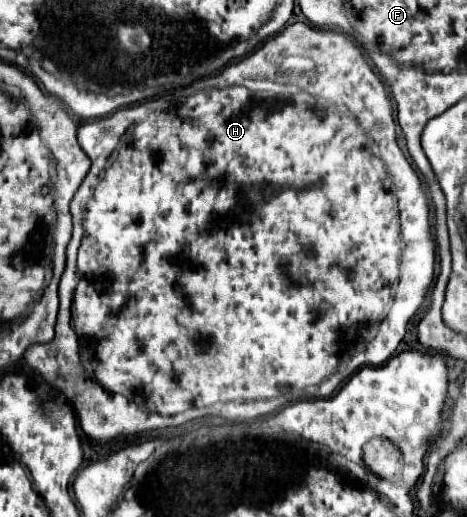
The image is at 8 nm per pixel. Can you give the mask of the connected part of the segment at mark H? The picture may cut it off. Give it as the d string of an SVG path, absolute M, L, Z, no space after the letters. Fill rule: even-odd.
M298 22L298 23L294 23L294 24L292 24L292 25L295 25L295 27L297 27L297 35L304 35L304 39L306 39L306 47L304 47L304 49L306 49L306 57L310 57L310 59L312 59L312 61L314 61L314 63L316 63L316 69L314 69L314 77L312 77L312 81L314 81L314 87L316 87L316 93L318 93L318 95L320 95L320 97L324 97L324 99L328 99L328 101L334 101L334 103L344 103L344 105L346 105L346 107L348 107L348 109L350 109L350 113L352 113L352 115L354 115L354 117L356 117L356 119L358 119L358 121L360 121L360 123L358 123L358 121L356 121L356 119L354 119L354 117L352 117L352 119L350 119L350 117L348 117L348 115L342 115L342 113L334 113L334 115L332 115L332 113L324 113L324 115L322 115L322 113L316 113L316 111L312 111L312 107L308 107L308 105L306 105L306 103L300 103L300 101L298 101L298 97L302 97L302 95L308 95L308 93L300 93L300 95L294 95L294 97L290 97L290 99L276 99L276 97L270 97L270 99L264 99L264 97L258 97L258 95L256 95L256 93L250 93L250 91L248 91L248 89L246 89L246 87L236 87L236 89L232 89L232 87L226 87L226 89L216 89L216 87L208 87L208 89L200 89L200 91L196 91L196 93L192 93L192 95L180 95L180 97L178 97L178 95L170 95L170 97L162 97L162 99L161 99L161 98L156 98L156 100L157 100L157 101L154 101L154 102L156 102L156 103L157 103L157 107L156 107L156 109L154 109L154 103L144 103L144 105L138 105L138 107L130 107L130 109L120 109L120 110L118 110L118 111L116 111L116 113L114 113L114 115L110 115L110 117L102 117L102 119L96 119L96 121L90 121L90 123L86 123L86 125L82 125L82 127L80 127L80 129L78 129L78 143L80 143L80 147L82 147L82 149L84 149L84 153L86 153L86 155L88 155L88 157L90 157L90 161L92 161L92 169L90 169L90 173L88 173L88 175L86 175L86 179L84 179L84 181L82 181L82 185L80 185L80 189L78 189L78 191L76 191L76 195L74 195L74 199L72 199L72 203L70 203L70 211L72 211L72 221L74 221L74 231L72 231L72 239L70 239L70 245L68 245L68 251L66 251L66 255L68 255L68 261L66 261L66 271L64 271L64 275L62 275L62 281L60 281L60 287L58 287L58 297L60 297L60 311L58 311L58 323L56 323L56 337L54 337L54 339L52 339L52 341L50 341L50 343L46 343L46 345L32 345L32 347L28 347L28 351L26 351L26 353L24 353L24 361L26 361L26 365L28 365L28 367L30 367L30 369L31 369L31 370L32 370L32 371L33 371L33 373L34 373L34 374L35 374L35 375L36 375L36 376L38 376L38 377L39 377L39 378L42 378L42 380L44 380L44 383L45 383L45 384L46 384L46 385L48 385L48 388L45 388L45 389L49 389L49 390L51 390L51 391L52 391L52 392L56 392L56 393L59 393L59 394L60 394L60 395L64 395L64 397L66 397L66 399L68 399L68 403L70 403L70 405L72 405L72 407L74 407L74 411L76 411L76 415L78 415L78 421L80 421L80 427L82 427L82 431L84 431L84 433L86 433L86 435L88 435L88 437L92 437L92 439L94 439L94 441L100 441L100 443L108 443L108 441L112 441L112 439L116 439L116 437L124 437L124 435L136 435L136 433L142 433L142 431L150 431L150 429L158 429L158 427L174 427L174 425L182 425L182 423L184 423L184 421L188 421L188 419L192 419L192 417L194 417L194 415L192 415L192 413L194 413L194 411L186 411L186 413L182 413L182 415L176 415L176 417L164 417L164 415L158 415L158 413L148 413L148 411L144 411L144 409L140 409L140 407L138 407L138 405L136 405L136 403L130 403L130 401L126 401L126 397L128 397L128 399L132 399L132 397L134 397L134 389L136 389L136 387L140 387L140 379L142 379L142 375L143 375L143 376L144 376L144 377L143 377L143 381L142 381L142 387L143 387L143 389L148 389L148 382L152 382L152 385L153 385L153 376L152 376L152 378L151 378L151 380L149 380L149 381L148 381L148 374L146 374L146 376L145 376L145 375L144 375L144 371L146 371L146 365L164 365L164 361L170 361L170 365L172 365L172 373L174 373L174 375L176 375L176 379L178 379L178 383L180 383L180 385L182 385L182 387L184 387L184 389L188 389L188 391L190 391L190 393L192 393L192 397L194 397L194 405L196 405L196 403L198 403L198 401L202 401L202 407L204 407L204 405L206 405L206 403L208 403L208 405L212 405L212 403L218 403L218 401L232 401L232 399L246 399L246 401L260 401L260 399L274 399L274 397L280 397L280 395L288 395L288 393L292 393L292 391L304 391L304 395L308 395L308 397L326 397L326 389L337 389L337 387L339 387L339 386L340 386L340 385L341 385L341 384L342 384L342 383L344 383L344 382L345 382L345 381L344 381L344 380L347 380L347 379L349 379L349 378L350 378L350 376L351 376L351 375L352 375L352 374L354 374L354 373L355 373L355 372L356 372L356 371L357 371L357 365L345 365L345 362L344 362L344 358L338 358L338 355L341 355L341 354L340 354L340 352L339 352L339 351L340 351L340 345L338 345L338 335L340 335L340 331L346 331L346 329L348 329L348 327L352 327L352 325L360 325L360 323L368 323L368 321L370 321L370 319L372 319L372 317L374 317L374 319L378 319L378 317L382 317L382 311L384 311L384 293L386 293L386 289L388 289L388 287L390 287L390 281L396 281L396 277L400 277L400 279L398 279L398 285L396 285L396 291L394 291L394 303L392 303L392 309L390 309L390 313L388 313L388 317L386 317L386 319L384 319L384 321L382 321L382 323L380 323L380 329L378 329L378 335L376 335L376 337L374 337L374 341L370 341L370 345L368 345L368 351L366 351L366 353L364 353L364 365L384 365L384 363L386 363L386 361L388 361L388 359L390 359L390 357L392 357L392 353L394 353L394 351L396 351L396 347L398 347L398 345L400 345L400 341L402 341L402 339L404 339L404 335L406 335L406 325L408 325L408 321L410 321L410 319L412 319L412 315L414 315L414 313L416 313L416 311L418 311L418 307L420 307L420 305L422 305L422 301L424 301L424 295L426 295L426 291L428 291L428 287L430 287L430 283L432 283L432 279L434 279L434 241L432 241L432 233L430 233L430 219L428 219L428 201L426 201L426 195L424 195L424 191L422 191L422 185L420 185L420 179L418 179L418 175L416 175L416 171L414 171L414 169L412 169L412 165L410 165L410 163L408 163L408 161L406 161L406 157L404 157L404 153L402 153L402 151L400 151L400 147L398 147L398 143L396 143L396 127L394 127L394 117L393 117L393 109L392 109L392 108L393 108L393 104L392 104L392 103L390 103L390 99L388 99L388 95L386 95L386 89L384 89L384 85L382 85L382 81L380 81L380 79L378 79L378 75L376 75L376 73L374 73L374 71L372 71L372 67L370 67L370 65L368 65L368 63L366 63L366 59L364 59L364 55L362 55L362 51L360 51L360 49L358 49L358 47L356 47L356 45L354 45L354 43L352 43L352 41L350 41L350 39L348 39L348 37L346 37L346 35L342 35L342 33L338 33L338 31L320 31L320 29L312 29L312 26L309 26L309 25L306 25L306 24L305 24L305 23L302 23L302 22ZM360 125L362 125L362 127L364 127L364 129L366 129L366 131L370 131L370 135L372 135L372 139L374 139L374 141L376 141L376 143L378 143L378 147L380 147L380 159L381 159L381 160L380 160L380 161L384 161L384 165L386 165L386 167L388 167L388 173L390 173L390 177L392 177L392 181L394 181L394 185L396 185L396 189L398 189L398 190L396 190L396 191L393 191L393 192L391 192L391 193L392 193L392 194L391 194L391 195L390 195L390 191L386 191L386 189L384 189L384 183L382 183L382 181L380 181L380 179L376 179L376 173L366 173L366 171L368 171L368 169L366 169L366 167L364 167L364 165L366 165L366 163L360 163L360 161L354 161L354 153L356 153L356 151L352 151L352 143L354 143L354 139L356 139L356 141L362 141L362 139L366 139L366 133L364 133L364 131L362 131L362 127L360 127ZM122 135L124 135L124 139L122 139L122 143L120 143L120 151L118 151L118 157L116 157L116 161L114 161L114 163L112 163L112 167L110 167L110 169L106 169L106 173L104 173L104 177L102 177L102 181L100 181L100 175L102 175L102 171L104 171L104 165L106 165L106 159L108 159L108 157L110 157L110 155L112 155L112 151L114 151L114 147L116 147L116 145L118 145L118 141L120 141L120 137L122 137ZM322 147L328 147L328 149L330 149L330 153L328 153L328 155L324 155L324 151L322 151ZM348 163L352 163L352 165L350 165L350 169L352 169L352 173L356 173L356 175L352 175L352 177L344 177L344 173L348 173L348 171L344 171L344 169L346 169L346 167L348 167ZM228 167L240 167L240 181L232 181L232 185L228 185L228 181L220 181L220 177L224 177L224 173L228 173ZM92 193L94 193L94 199L93 199L93 201L92 201L92 203L88 203L88 199L90 199L90 197L92 197ZM398 205L400 205L400 221L402 221L402 235L400 235L400 233L398 233L398 229L400 229L400 221L398 221L398 219L396 219L396 215L394 215L394 209L398 209ZM302 237L308 237L308 247L310 247L310 245L312 245L312 247L314 247L314 249L312 249L312 253L316 253L316 261L312 261L312 257L304 257L304 255L306 255L306 249L308 249L308 247L306 247L306 245L304 245L304 239L302 239ZM400 251L401 251L401 254L400 254L400 255L399 255L399 256L398 256L398 257L399 257L399 260L401 260L401 261L400 261L400 267L398 267L398 265L392 265L392 259L390 259L390 265L386 265L386 263L388 263L388 261L382 261L382 255L398 255L398 253L400 253ZM112 333L118 333L118 339L122 339L122 341L112 341ZM78 341L80 341L80 357L82 357L82 359L84 359L84 361L88 361L88 363L90 363L90 367L92 367L92 371L94 371L94 379L96 379L96 381L98 381L98 383L100 383L100 385L102 385L102 387L104 387L104 389L106 389L106 391L108 391L108 393L104 393L104 391L102 391L102 387L100 387L100 385L98 385L98 383L94 383L94 381L90 381L90 379L86 379L86 377L84 377L84 367L82 367L82 363L80 363L80 357L78 357Z

